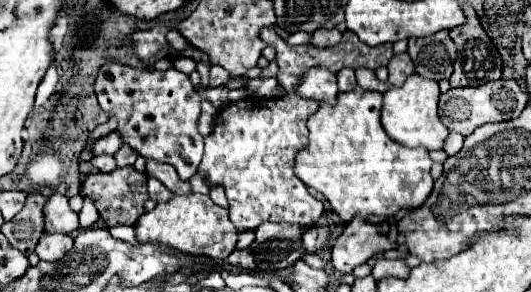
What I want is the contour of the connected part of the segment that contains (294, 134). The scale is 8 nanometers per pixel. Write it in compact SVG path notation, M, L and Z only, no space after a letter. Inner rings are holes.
M286 93L276 99L240 99L216 115L212 133L204 137L206 149L196 173L208 187L224 187L234 225L242 229L264 221L312 225L320 219L324 205L308 193L294 173L296 155L308 145L306 121L318 111L318 105L316 99Z

